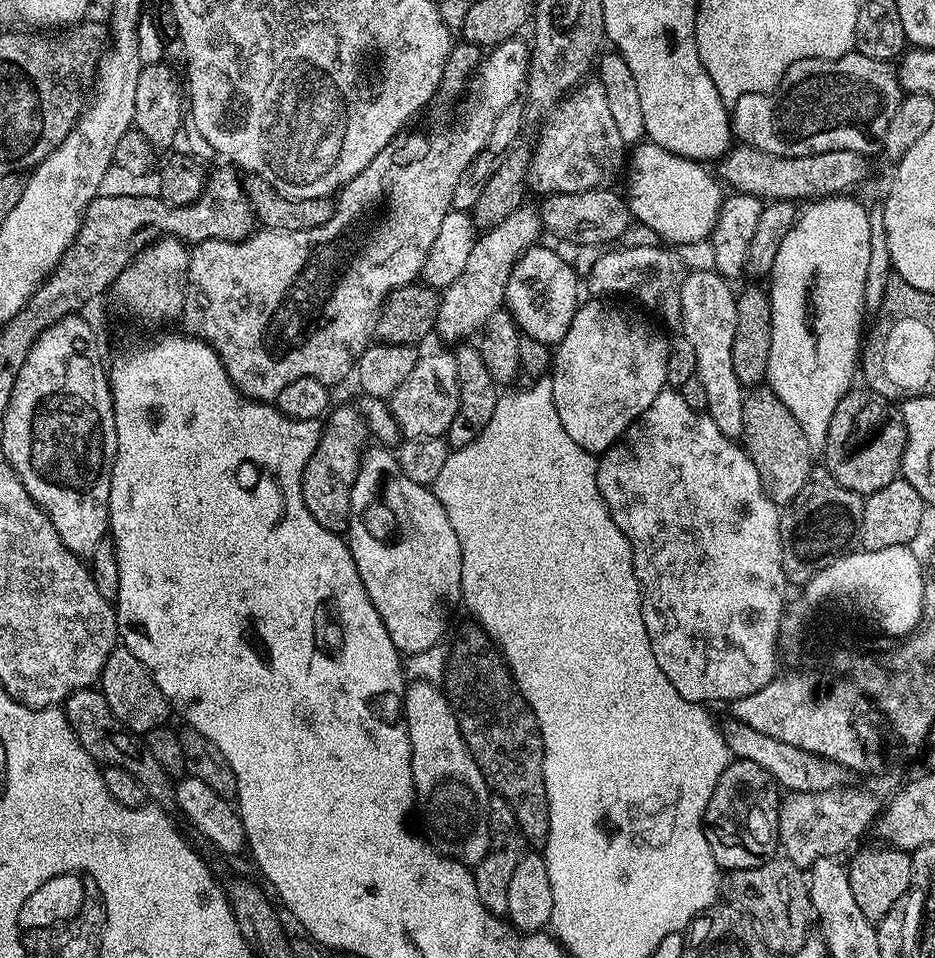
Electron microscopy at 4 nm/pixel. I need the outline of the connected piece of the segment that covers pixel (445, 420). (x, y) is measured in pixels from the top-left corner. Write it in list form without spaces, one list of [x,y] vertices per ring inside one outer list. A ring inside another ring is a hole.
[[[424,354],[414,366],[414,370],[410,370],[406,382],[402,382],[398,390],[394,390],[390,397],[390,411],[405,437],[444,436],[450,422],[454,422],[454,414],[458,414],[459,397],[455,371],[449,365],[448,368],[444,365],[442,357],[436,356],[431,360]]]

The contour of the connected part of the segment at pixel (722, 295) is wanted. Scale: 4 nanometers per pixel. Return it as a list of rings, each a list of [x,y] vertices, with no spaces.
[[[692,270],[685,275],[682,282],[680,301],[682,302],[680,324],[682,329],[684,328],[682,336],[688,339],[695,349],[696,376],[701,380],[703,389],[706,390],[708,416],[714,418],[714,426],[718,426],[722,434],[740,438],[742,437],[742,402],[746,389],[734,375],[734,361],[730,355],[730,349],[734,346],[734,322],[736,321],[736,292],[733,285],[715,270]]]

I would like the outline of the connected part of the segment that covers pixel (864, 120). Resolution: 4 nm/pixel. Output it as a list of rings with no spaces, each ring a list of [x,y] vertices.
[[[855,50],[846,53],[842,58],[834,58],[833,60],[823,60],[822,58],[802,58],[802,62],[794,62],[794,66],[790,66],[786,70],[786,74],[782,78],[782,82],[776,87],[775,92],[759,92],[758,94],[742,94],[731,105],[730,115],[732,117],[732,131],[735,139],[741,145],[751,146],[762,150],[766,154],[774,154],[775,156],[785,156],[786,158],[794,158],[795,156],[809,156],[810,154],[826,154],[830,150],[854,150],[855,152],[871,153],[871,148],[881,143],[886,134],[886,126],[890,126],[890,118],[894,118],[894,114],[898,110],[902,99],[902,89],[900,86],[900,78],[897,69],[893,67],[887,60],[875,60],[874,58],[866,58],[861,52]]]

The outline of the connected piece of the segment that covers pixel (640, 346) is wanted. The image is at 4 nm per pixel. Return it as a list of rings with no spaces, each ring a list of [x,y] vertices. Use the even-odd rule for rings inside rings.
[[[584,302],[576,309],[574,322],[570,322],[570,330],[566,330],[566,334],[560,340],[560,343],[555,345],[550,369],[552,389],[554,390],[554,406],[558,410],[558,422],[562,422],[562,430],[566,430],[566,434],[570,434],[570,438],[574,438],[574,442],[578,442],[578,446],[582,446],[582,450],[593,454],[603,454],[610,445],[616,443],[623,436],[624,431],[643,414],[646,406],[650,406],[650,402],[654,402],[654,398],[658,398],[658,394],[664,391],[667,385],[669,347],[669,341],[667,339],[663,340],[650,325],[643,324],[640,320],[631,320],[624,312],[607,312],[600,304],[603,303]]]

